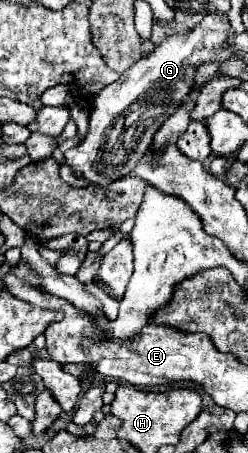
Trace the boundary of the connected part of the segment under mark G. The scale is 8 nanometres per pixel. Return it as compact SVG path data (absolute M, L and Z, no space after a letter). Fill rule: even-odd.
M206 16L192 32L172 36L164 44L158 44L148 58L138 60L116 82L90 96L92 106L88 134L78 146L64 152L66 164L72 172L82 174L84 180L96 186L106 186L130 174L138 160L144 158L160 124L172 116L180 106L180 100L188 96L196 64L204 64L204 60L224 60L224 56L232 52L226 44L228 36L232 36L232 28L226 16ZM220 44L224 44L224 48L220 48Z

